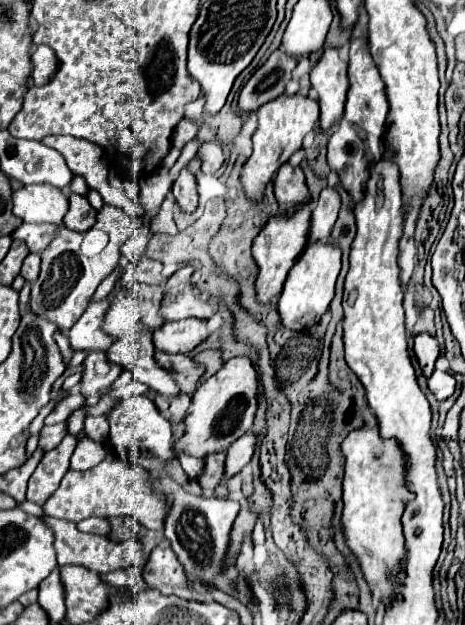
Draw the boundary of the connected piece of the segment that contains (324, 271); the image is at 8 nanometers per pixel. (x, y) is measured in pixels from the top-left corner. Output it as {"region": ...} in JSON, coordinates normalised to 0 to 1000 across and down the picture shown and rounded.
{"region":[[[675,386],[675,389],[658,392],[658,398],[641,411],[632,430],[624,430],[619,446],[611,453],[606,475],[598,482],[606,517],[619,520],[619,526],[645,530],[654,523],[671,523],[701,501],[701,494],[718,475],[723,443],[731,437],[731,408],[735,408],[731,395],[714,392],[714,389]]]}

